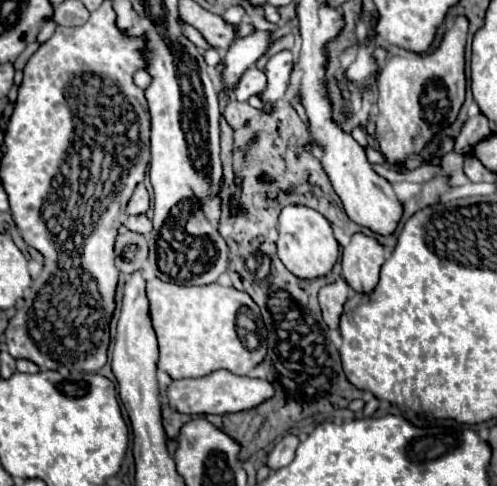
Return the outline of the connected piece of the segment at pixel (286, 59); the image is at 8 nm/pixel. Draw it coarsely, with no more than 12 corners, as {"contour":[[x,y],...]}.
{"contour":[[279,51],[265,67],[265,111],[285,95],[291,51]]}

